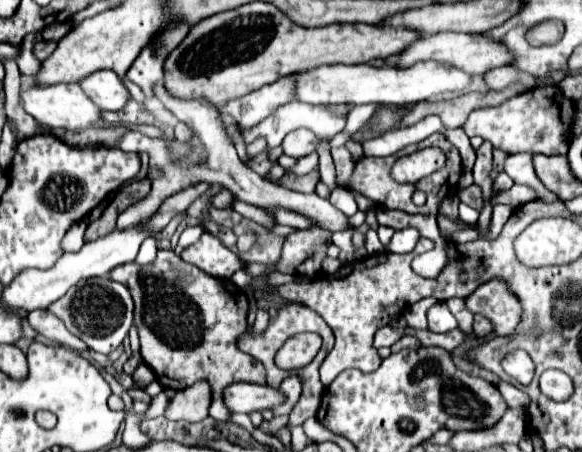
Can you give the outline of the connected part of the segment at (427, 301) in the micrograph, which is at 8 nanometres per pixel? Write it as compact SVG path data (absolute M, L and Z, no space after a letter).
M424 298L416 304L412 304L408 310L406 310L406 320L408 324L412 324L412 328L420 328L420 330L428 330L428 322L426 322L426 312L432 304L436 304L438 300L436 298Z

